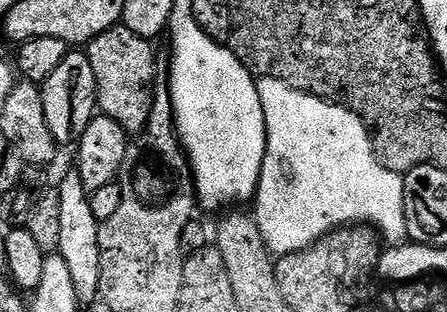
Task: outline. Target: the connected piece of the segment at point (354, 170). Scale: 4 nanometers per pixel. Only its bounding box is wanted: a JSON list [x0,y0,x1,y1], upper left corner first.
[253,77,406,254]

